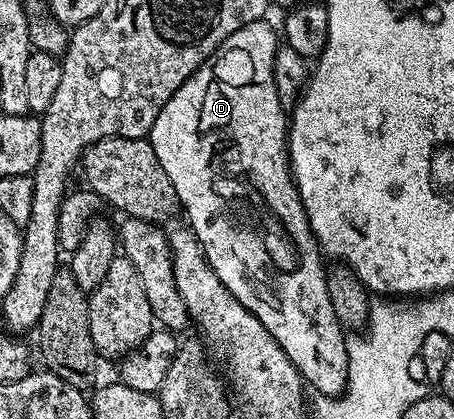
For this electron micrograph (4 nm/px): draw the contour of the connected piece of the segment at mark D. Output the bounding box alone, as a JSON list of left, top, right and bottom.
[149,20,349,397]

